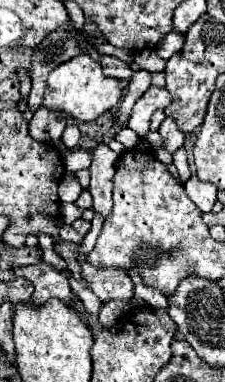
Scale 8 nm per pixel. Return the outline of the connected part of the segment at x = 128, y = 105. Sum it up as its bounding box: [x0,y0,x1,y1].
[118,70,152,122]

